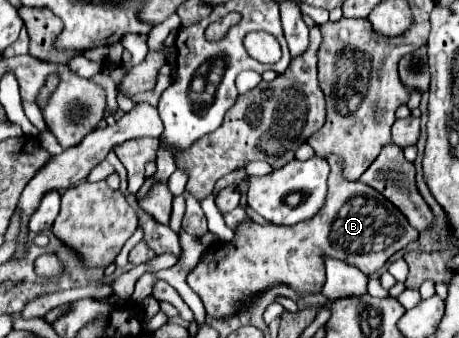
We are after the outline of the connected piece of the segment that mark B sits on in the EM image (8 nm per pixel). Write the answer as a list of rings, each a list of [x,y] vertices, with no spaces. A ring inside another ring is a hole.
[[[329,155],[327,161],[331,161],[329,195],[325,207],[313,219],[303,221],[295,227],[273,227],[273,225],[259,225],[255,221],[243,221],[237,225],[235,237],[231,241],[215,241],[205,249],[201,261],[187,275],[187,285],[201,297],[207,317],[229,319],[237,315],[259,293],[275,285],[287,285],[293,291],[297,291],[301,297],[319,293],[325,283],[325,261],[323,261],[325,257],[341,259],[361,269],[365,275],[371,275],[379,271],[393,253],[397,253],[399,249],[407,247],[417,239],[419,235],[417,229],[409,225],[407,217],[389,199],[385,199],[379,191],[375,191],[373,187],[361,181],[347,181],[341,173],[343,161],[337,155]]]

